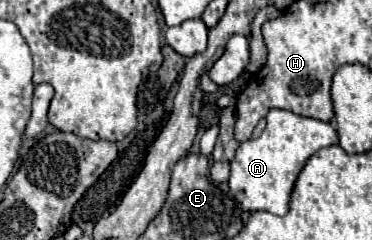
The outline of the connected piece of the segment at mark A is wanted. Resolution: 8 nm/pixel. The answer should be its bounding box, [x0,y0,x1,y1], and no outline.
[229,108,339,216]

